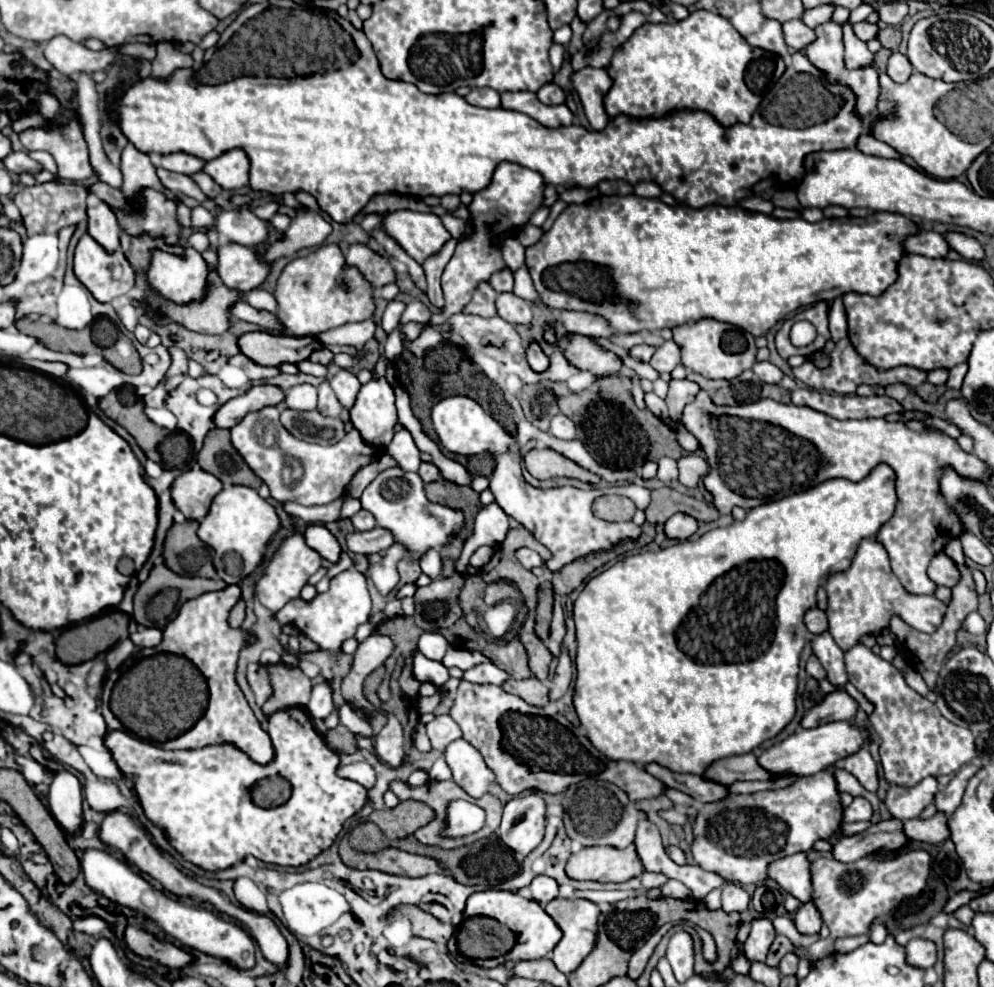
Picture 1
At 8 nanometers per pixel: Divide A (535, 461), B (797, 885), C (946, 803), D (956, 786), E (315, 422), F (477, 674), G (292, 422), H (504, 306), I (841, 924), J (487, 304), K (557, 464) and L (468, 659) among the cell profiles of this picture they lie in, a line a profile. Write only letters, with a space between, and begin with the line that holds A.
A K
B
C D
E G
F
H
I
J
L

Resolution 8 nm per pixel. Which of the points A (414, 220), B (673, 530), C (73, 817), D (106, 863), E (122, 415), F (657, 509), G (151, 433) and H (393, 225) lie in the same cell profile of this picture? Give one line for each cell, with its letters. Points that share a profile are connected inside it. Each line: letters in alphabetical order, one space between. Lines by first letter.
A H
B
C
D
E G
F

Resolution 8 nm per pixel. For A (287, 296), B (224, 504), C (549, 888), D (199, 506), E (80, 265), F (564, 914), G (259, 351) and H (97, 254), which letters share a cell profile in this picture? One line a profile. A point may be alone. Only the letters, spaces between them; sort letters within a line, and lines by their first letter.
A
B
C
D
E H
F
G

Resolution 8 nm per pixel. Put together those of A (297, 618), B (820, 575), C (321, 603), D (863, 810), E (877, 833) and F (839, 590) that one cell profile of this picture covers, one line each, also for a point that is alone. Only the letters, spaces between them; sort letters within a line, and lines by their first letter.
A C
B
D
E
F

